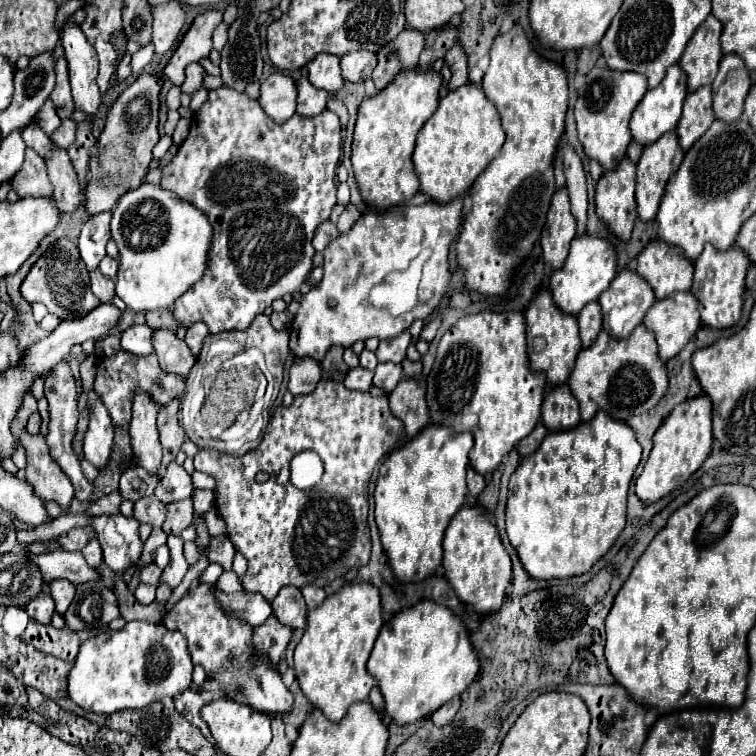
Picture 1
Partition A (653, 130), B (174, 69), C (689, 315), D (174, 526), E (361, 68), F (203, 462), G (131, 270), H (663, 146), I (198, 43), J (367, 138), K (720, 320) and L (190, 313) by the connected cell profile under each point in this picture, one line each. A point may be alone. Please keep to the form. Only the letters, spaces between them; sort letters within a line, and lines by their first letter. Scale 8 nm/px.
A
B I
C
D
E
F
G
H
J
K
L

